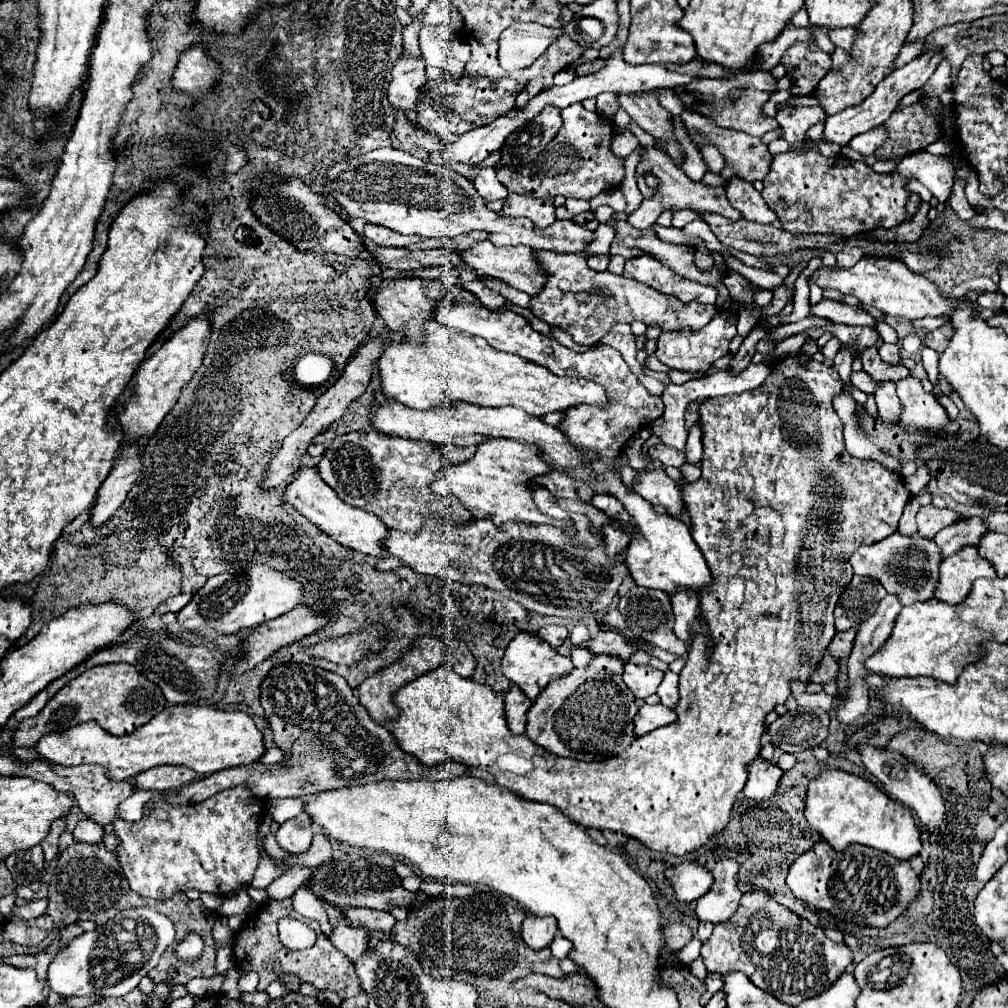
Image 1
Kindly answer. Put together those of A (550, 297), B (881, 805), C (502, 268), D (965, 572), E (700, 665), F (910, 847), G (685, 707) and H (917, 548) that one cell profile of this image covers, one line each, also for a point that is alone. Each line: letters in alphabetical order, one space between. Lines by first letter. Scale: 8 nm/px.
A
B F
C
D
E G
H

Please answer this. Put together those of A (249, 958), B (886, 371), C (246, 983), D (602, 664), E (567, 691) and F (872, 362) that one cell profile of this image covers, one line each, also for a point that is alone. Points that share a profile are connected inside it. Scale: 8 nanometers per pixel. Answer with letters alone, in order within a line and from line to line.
A
B F
C
D E

